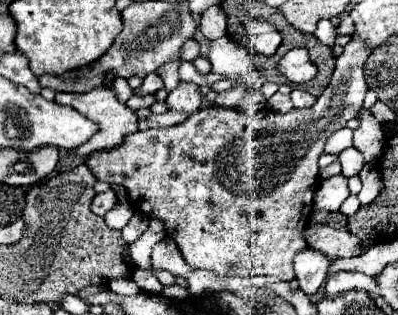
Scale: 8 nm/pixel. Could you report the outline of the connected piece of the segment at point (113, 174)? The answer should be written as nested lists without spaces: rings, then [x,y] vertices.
[[[350,41],[336,59],[332,81],[310,109],[292,109],[284,115],[272,109],[260,109],[254,115],[246,115],[238,109],[208,107],[190,115],[180,125],[130,133],[116,147],[94,151],[86,159],[86,165],[96,179],[126,187],[134,209],[150,219],[160,219],[190,267],[224,277],[272,275],[282,281],[292,281],[292,259],[296,251],[306,247],[302,231],[314,209],[312,197],[318,187],[318,157],[324,151],[326,137],[344,127],[362,107],[368,91],[364,79],[368,55],[370,51],[362,41]]]

